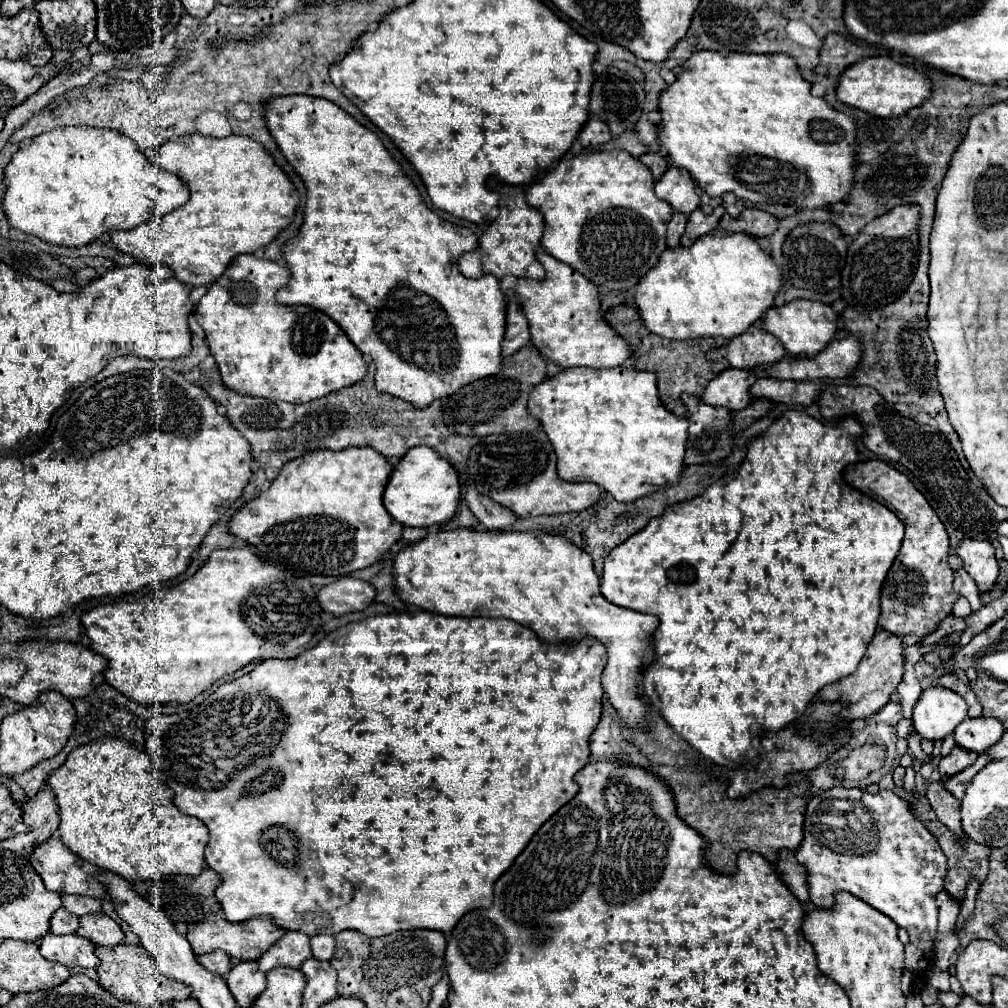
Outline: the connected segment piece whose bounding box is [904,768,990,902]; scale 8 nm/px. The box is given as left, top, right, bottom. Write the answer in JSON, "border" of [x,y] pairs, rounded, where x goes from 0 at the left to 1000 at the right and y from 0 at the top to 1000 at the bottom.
{"border":[[[899,762],[897,782],[899,782],[901,788],[907,788],[907,792],[903,794],[903,804],[905,804],[905,808],[909,810],[909,813],[913,813],[913,815],[927,827],[927,831],[931,833],[931,837],[935,839],[935,843],[937,843],[937,847],[938,847],[938,851],[940,851],[940,867],[938,867],[938,871],[937,871],[937,881],[938,881],[938,885],[940,885],[946,893],[954,895],[954,891],[956,891],[956,887],[958,887],[960,873],[968,871],[972,877],[976,877],[976,869],[980,869],[982,841],[980,841],[978,837],[968,837],[966,833],[960,833],[960,829],[950,831],[944,823],[940,823],[940,821],[929,812],[929,808],[927,808],[927,804],[923,802],[921,794],[919,794],[917,790],[909,788],[909,782],[907,782],[907,764],[905,764],[905,762]]]}

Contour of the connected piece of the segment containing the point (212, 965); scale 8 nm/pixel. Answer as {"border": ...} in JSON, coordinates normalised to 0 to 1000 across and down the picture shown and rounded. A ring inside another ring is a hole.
{"border":[[[222,944],[200,946],[200,948],[196,948],[196,954],[198,954],[204,962],[214,964],[214,966],[218,966],[218,968],[224,968],[224,966],[228,964],[228,960],[230,960],[228,950],[226,950],[226,946],[222,946]]]}

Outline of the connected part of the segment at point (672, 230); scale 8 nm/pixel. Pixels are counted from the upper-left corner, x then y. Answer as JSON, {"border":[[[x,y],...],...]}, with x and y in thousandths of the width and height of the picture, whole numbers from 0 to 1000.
{"border":[[[669,210],[665,222],[663,222],[663,244],[665,246],[671,246],[675,242],[675,236],[681,228],[681,220],[683,220],[683,214],[677,212],[677,210]]]}

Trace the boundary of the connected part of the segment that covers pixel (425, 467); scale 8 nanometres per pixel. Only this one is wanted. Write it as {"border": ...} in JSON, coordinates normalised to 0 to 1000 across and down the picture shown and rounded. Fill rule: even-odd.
{"border":[[[413,442],[399,452],[397,460],[391,464],[383,488],[381,502],[401,522],[425,524],[438,522],[446,518],[456,500],[456,474],[450,462],[440,456],[427,442]]]}

